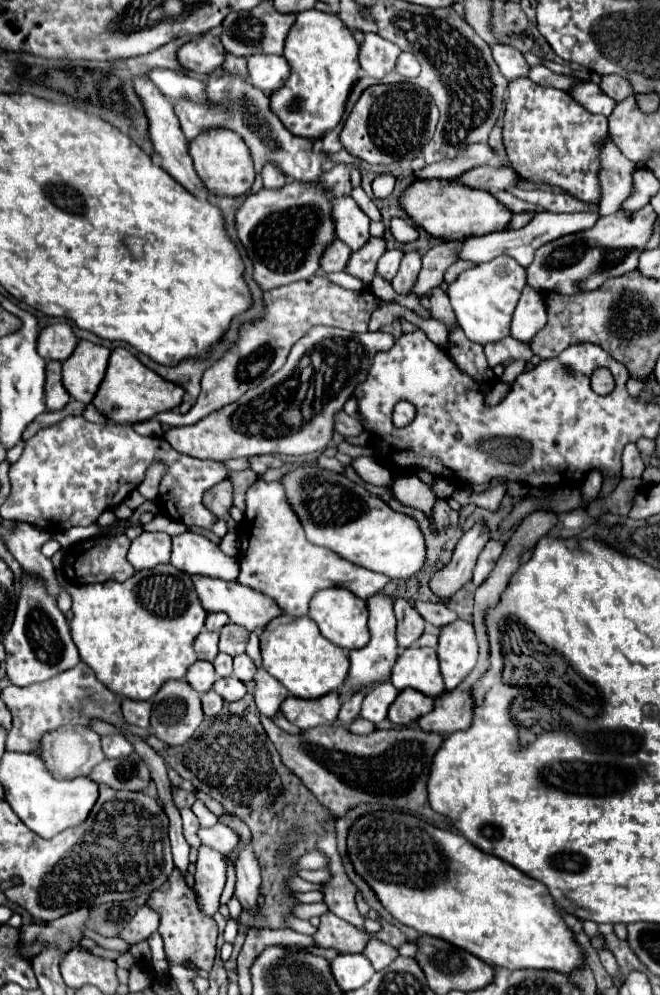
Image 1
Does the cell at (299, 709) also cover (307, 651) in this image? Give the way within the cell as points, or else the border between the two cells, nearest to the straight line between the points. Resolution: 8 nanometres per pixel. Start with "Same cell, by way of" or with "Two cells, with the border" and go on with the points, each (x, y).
Two cells, with the border (289, 695), (296, 696), (296, 698), (316, 699), (321, 698), (322, 696), (325, 696), (326, 694), (329, 694), (333, 691), (340, 692)

